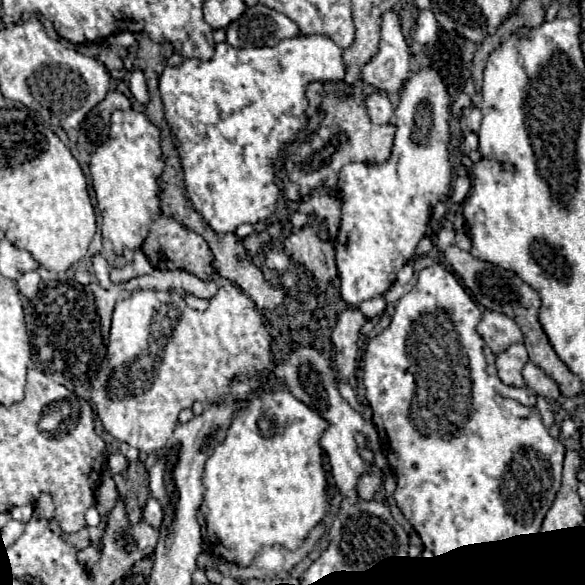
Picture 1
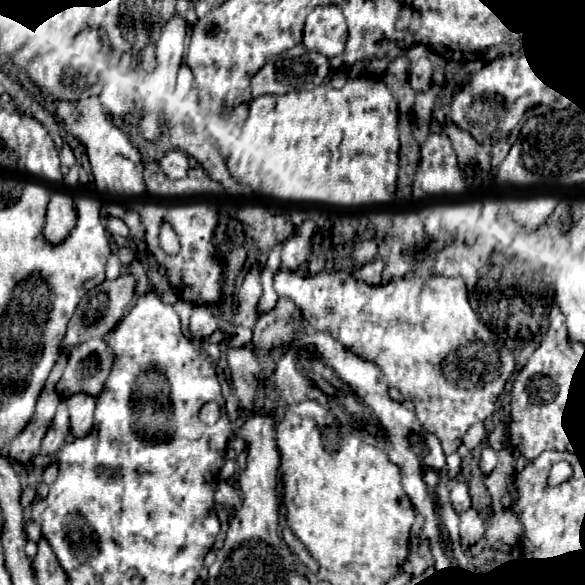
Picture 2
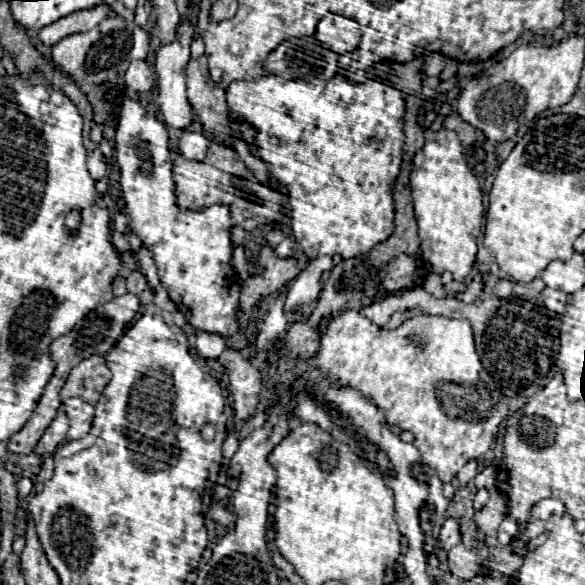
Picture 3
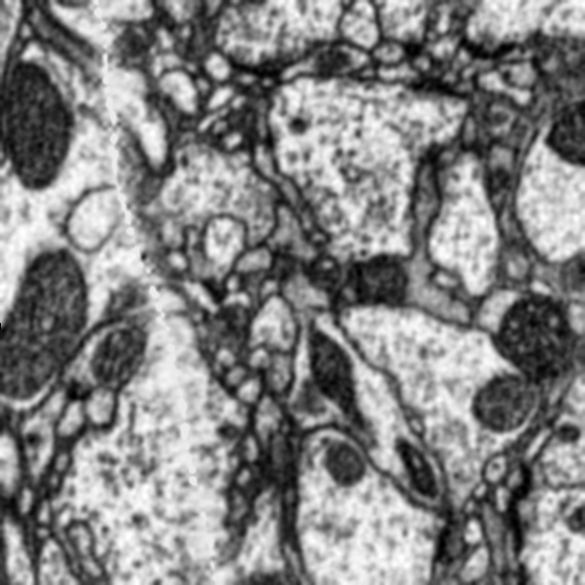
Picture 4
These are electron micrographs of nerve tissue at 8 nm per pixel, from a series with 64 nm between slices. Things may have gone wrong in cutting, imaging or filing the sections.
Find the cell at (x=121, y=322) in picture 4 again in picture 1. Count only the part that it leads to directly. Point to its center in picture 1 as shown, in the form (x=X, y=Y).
(x=499, y=331)

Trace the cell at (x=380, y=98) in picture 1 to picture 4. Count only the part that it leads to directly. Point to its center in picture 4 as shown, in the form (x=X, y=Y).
(x=231, y=140)

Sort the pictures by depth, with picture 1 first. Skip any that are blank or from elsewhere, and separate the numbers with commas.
1, 3, 2, 4

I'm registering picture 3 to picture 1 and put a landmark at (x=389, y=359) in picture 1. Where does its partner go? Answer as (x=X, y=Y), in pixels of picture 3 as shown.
(x=199, y=400)

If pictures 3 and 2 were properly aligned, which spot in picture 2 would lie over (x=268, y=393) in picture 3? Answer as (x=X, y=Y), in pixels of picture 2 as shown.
(x=266, y=372)

